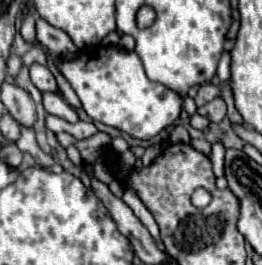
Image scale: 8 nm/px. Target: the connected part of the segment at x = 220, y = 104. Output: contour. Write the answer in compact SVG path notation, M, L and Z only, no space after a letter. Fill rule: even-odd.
M217 97L217 99L209 101L209 103L205 103L203 107L199 107L197 113L209 117L213 123L219 123L225 117L225 101L221 97Z

